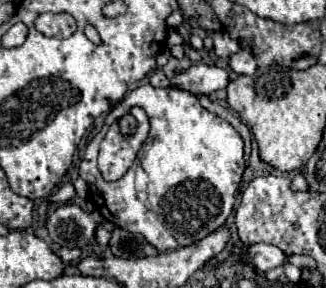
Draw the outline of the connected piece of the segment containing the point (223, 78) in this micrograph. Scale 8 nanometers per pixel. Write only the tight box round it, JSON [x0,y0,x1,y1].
[171,63,229,95]

